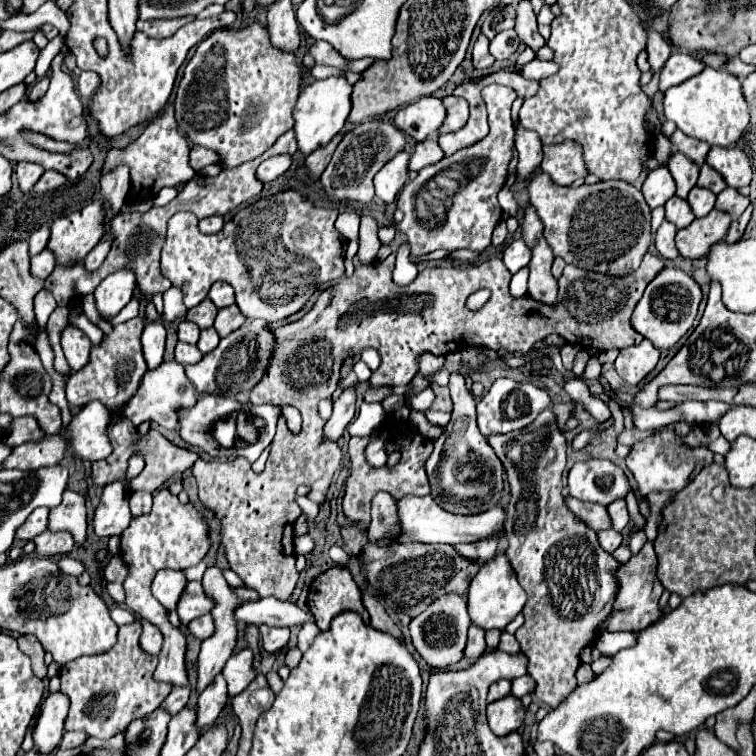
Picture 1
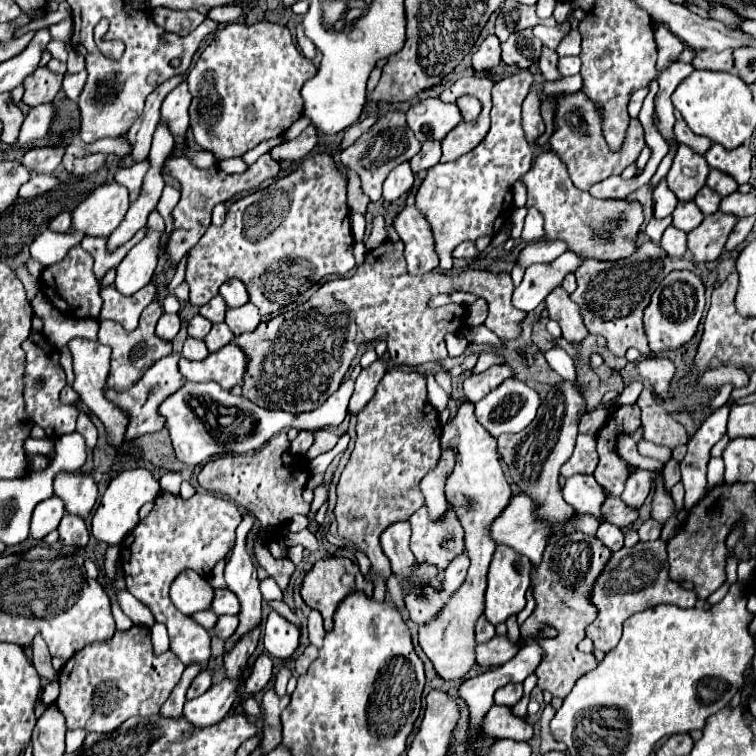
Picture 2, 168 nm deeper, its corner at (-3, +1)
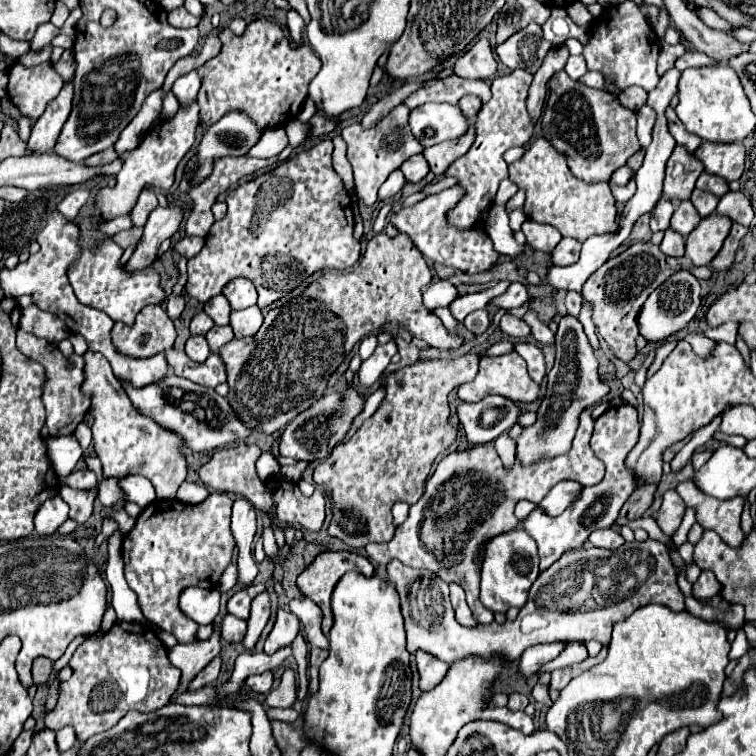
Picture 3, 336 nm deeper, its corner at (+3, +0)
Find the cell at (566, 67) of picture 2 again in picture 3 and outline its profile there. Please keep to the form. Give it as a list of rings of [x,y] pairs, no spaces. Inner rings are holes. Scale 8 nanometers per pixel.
[[[569,56],[567,60],[567,66],[565,66],[565,72],[569,74],[569,78],[573,80],[579,80],[585,72],[587,72],[587,64],[585,64],[585,58],[583,56]]]

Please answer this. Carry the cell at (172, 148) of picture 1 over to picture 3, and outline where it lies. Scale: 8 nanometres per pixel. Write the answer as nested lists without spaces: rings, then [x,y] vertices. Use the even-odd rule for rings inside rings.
[[[197,70],[177,78],[177,82],[173,84],[173,92],[177,94],[177,100],[181,102],[181,106],[185,106],[185,102],[193,102],[199,88],[201,88],[201,76],[197,74]]]

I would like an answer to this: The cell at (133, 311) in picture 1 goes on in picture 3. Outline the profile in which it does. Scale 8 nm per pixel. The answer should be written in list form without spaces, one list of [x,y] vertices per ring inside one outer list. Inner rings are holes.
[[[83,216],[79,220],[79,258],[67,268],[67,278],[73,286],[75,296],[81,304],[97,308],[105,312],[111,320],[121,320],[125,324],[133,324],[135,316],[149,304],[161,304],[165,300],[165,290],[161,286],[161,276],[153,266],[147,266],[143,270],[129,272],[125,270],[125,264],[121,264],[123,248],[111,240],[111,236],[103,234],[99,226],[103,224],[103,216],[95,220],[95,216]]]

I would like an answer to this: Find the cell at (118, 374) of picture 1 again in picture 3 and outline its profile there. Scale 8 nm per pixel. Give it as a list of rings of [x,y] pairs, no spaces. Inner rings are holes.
[[[161,306],[143,308],[133,326],[123,322],[115,322],[113,326],[113,342],[117,350],[133,358],[149,358],[171,348],[175,336],[173,320]]]

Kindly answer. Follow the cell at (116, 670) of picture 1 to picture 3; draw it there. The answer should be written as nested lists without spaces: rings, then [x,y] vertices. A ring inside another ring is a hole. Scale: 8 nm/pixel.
[[[115,622],[111,630],[107,630],[101,638],[87,638],[71,656],[69,666],[73,668],[73,676],[67,682],[59,684],[59,700],[57,706],[45,716],[45,726],[49,730],[61,730],[63,726],[73,726],[77,740],[85,742],[91,736],[113,728],[129,710],[137,712],[153,712],[161,706],[169,704],[171,696],[177,692],[181,682],[181,670],[175,668],[167,658],[167,648],[155,636],[153,628],[143,624]]]

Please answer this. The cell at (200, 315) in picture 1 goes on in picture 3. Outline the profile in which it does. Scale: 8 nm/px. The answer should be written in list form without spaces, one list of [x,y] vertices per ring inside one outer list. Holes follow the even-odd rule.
[[[219,294],[219,296],[211,298],[205,304],[205,312],[213,318],[213,322],[217,326],[227,326],[229,324],[229,316],[231,316],[231,304],[223,294]]]

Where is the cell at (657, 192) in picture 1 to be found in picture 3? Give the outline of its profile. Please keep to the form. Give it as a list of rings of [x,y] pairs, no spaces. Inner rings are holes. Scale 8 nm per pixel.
[[[661,198],[651,214],[651,230],[653,232],[659,232],[659,230],[667,230],[669,228],[669,220],[671,220],[671,214],[673,214],[673,204],[665,198]]]

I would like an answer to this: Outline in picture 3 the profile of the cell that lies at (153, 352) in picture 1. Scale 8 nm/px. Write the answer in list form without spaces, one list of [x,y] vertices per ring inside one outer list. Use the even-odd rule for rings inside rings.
[[[169,294],[169,296],[167,296],[167,314],[169,314],[173,320],[181,316],[183,308],[185,308],[185,296],[183,296],[183,294]]]

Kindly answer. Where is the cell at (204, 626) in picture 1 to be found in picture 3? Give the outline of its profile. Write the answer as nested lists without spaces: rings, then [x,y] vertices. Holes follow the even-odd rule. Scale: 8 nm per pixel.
[[[227,614],[223,618],[221,634],[223,634],[223,640],[225,642],[241,642],[243,636],[245,636],[245,630],[247,630],[247,622],[245,620],[235,618],[233,614]]]

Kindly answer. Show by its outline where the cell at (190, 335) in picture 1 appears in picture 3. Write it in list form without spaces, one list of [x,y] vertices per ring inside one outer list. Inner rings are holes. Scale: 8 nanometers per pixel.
[[[199,312],[191,320],[191,334],[207,334],[207,330],[213,326],[215,326],[215,322],[205,312]]]

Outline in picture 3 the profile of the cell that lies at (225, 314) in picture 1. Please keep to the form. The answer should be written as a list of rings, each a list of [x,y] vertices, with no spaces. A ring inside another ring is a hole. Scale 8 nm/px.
[[[251,306],[247,310],[239,310],[231,314],[231,328],[235,332],[235,338],[245,338],[257,332],[263,324],[263,314],[257,306]]]

